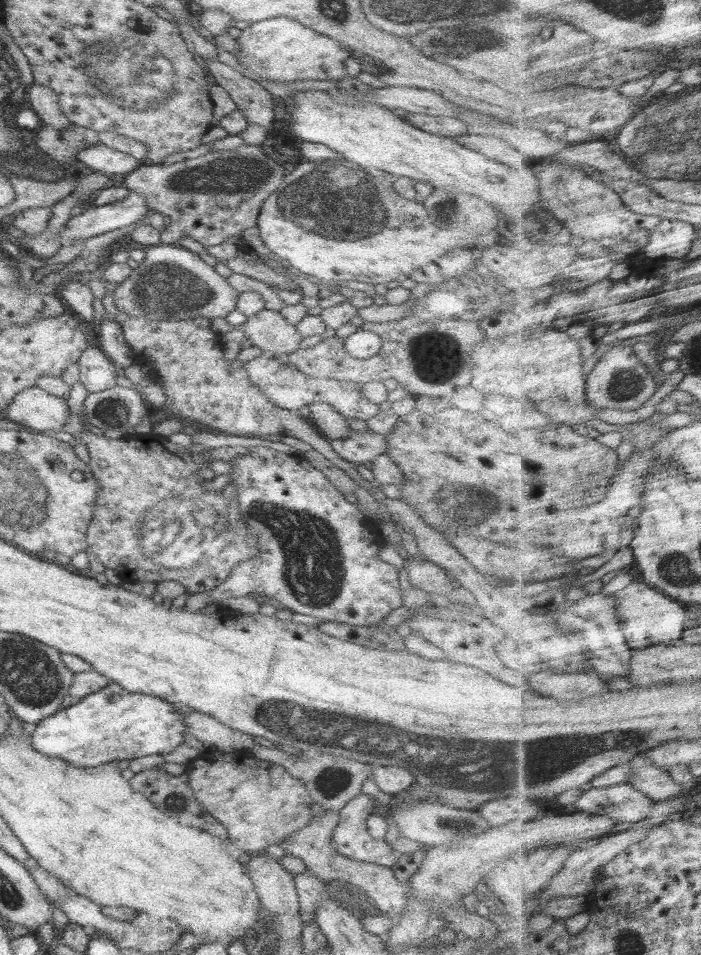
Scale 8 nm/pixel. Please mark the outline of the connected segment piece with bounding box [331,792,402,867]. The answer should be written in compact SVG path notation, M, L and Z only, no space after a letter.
M364 792L351 798L345 804L345 807L339 810L340 820L333 830L331 842L334 844L334 848L347 859L356 859L385 867L392 867L402 854L392 849L390 844L385 840L377 841L367 831L366 819L376 810L373 805L374 800L374 796L365 794Z

